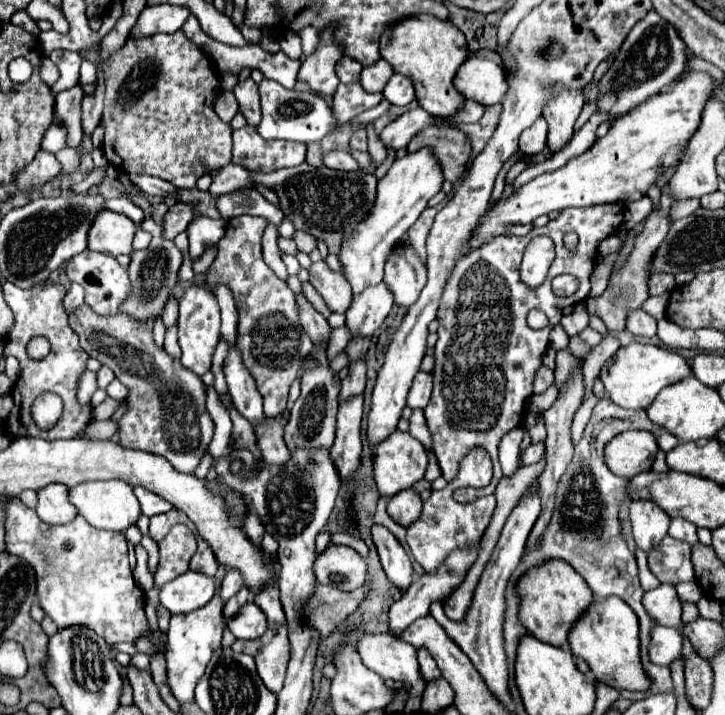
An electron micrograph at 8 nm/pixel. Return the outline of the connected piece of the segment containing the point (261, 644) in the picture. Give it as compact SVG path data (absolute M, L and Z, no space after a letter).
M270 588L270 592L262 592L262 596L256 596L254 602L264 610L264 614L268 614L268 630L258 640L236 640L232 644L232 650L234 652L250 654L256 660L258 676L262 678L262 682L266 684L266 688L270 692L278 694L282 690L282 684L284 684L284 678L286 678L286 666L288 666L288 658L290 658L288 624L286 624L284 610L282 610L282 604L280 604L280 598L278 598L278 588Z

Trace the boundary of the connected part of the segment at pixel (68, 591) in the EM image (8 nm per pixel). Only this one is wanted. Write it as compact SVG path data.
M10 498L10 502L4 504L4 512L6 548L26 558L34 568L38 602L58 628L90 624L104 640L128 640L138 644L138 652L152 654L144 614L146 600L132 578L124 534L92 528L82 516L76 516L64 526L50 526L38 518L36 510L26 508L18 498Z

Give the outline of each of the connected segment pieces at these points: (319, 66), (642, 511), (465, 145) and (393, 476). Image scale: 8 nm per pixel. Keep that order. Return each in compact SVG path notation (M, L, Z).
M320 32L320 44L314 50L314 54L302 62L298 70L298 80L306 82L316 94L332 96L336 92L336 86L340 84L334 72L338 56L342 56L342 52L338 52L338 44L330 40L330 32L326 32L326 36L322 36Z
M632 500L630 522L636 544L642 550L650 550L668 534L670 516L652 500Z
M426 126L420 130L410 142L408 152L416 152L420 148L430 148L438 164L442 166L442 174L452 184L458 182L464 174L468 156L470 156L470 142L462 132L454 128L434 128Z
M394 432L394 436L390 436L390 440L384 440L378 448L376 448L376 456L374 456L374 480L376 480L376 488L384 498L392 498L394 494L412 488L418 480L424 478L428 468L428 454L424 450L424 446L414 440L408 432Z

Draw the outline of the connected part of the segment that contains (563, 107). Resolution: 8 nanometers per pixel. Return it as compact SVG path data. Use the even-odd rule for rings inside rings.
M560 90L542 110L548 122L548 148L552 152L566 146L574 134L574 122L584 106L584 90Z

